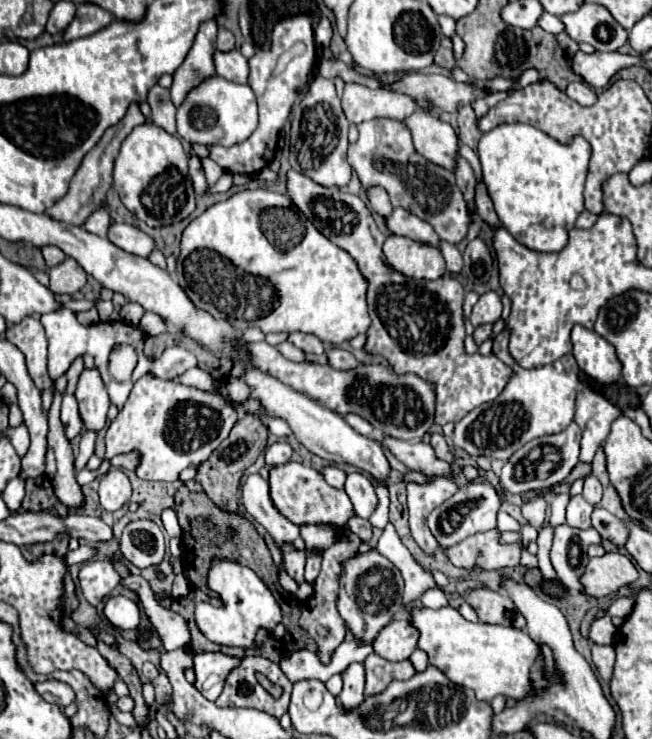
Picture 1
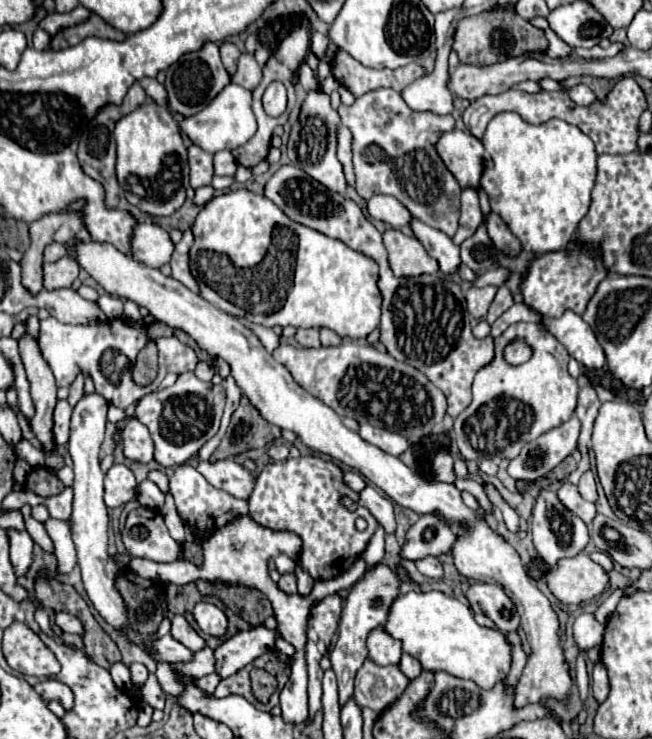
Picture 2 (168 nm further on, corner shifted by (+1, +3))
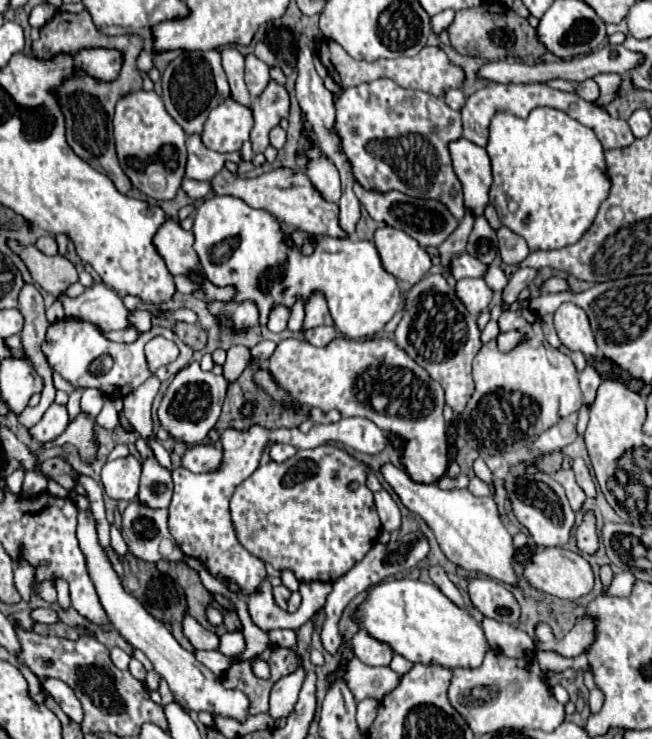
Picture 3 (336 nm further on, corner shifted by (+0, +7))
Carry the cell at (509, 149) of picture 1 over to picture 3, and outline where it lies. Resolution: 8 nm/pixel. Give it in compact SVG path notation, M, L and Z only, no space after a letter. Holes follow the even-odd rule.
M534 108L528 118L500 112L490 122L486 150L494 176L490 202L496 206L502 226L522 236L532 252L578 242L594 222L598 206L608 198L610 180L604 174L604 148L590 128L566 112ZM510 200L518 204L516 212L508 210Z

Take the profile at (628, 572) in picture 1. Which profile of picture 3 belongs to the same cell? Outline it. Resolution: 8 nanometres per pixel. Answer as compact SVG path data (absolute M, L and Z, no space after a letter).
M542 548L538 550L528 564L524 564L524 576L526 580L552 596L564 598L564 600L578 600L580 596L586 596L594 588L594 572L592 566L586 562L586 558L578 552L570 552L566 548Z

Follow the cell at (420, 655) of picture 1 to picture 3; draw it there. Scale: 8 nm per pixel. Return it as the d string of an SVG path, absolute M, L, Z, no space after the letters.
M394 654L392 662L390 662L390 668L402 676L402 674L406 674L406 672L412 668L412 664L410 664L410 662L408 662L404 656L400 656L400 654Z

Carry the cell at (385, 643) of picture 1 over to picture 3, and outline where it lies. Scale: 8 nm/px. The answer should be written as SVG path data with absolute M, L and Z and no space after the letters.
M364 628L352 636L352 648L354 654L368 666L388 666L394 656L394 650L388 644L376 642L376 638L372 638Z

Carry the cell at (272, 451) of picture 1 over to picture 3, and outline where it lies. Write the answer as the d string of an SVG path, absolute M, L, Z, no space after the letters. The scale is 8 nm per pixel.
M272 444L272 448L270 448L270 458L274 462L284 462L294 454L296 454L296 448L290 444Z

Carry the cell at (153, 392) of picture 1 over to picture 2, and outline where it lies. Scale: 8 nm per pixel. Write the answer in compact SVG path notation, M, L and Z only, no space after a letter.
M187 372L179 374L173 386L141 398L135 410L135 418L149 428L155 440L155 460L167 468L185 464L193 454L197 454L197 450L209 438L217 434L223 416L223 406L225 406L225 392L221 404L221 386L213 382L203 382L193 372Z

